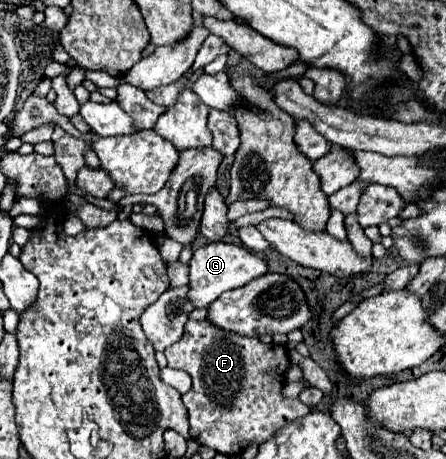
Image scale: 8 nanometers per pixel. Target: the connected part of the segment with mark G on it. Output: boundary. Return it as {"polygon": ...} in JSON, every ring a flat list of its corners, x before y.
{"polygon":[[228,242,204,244,194,250,194,256,190,260,190,292,188,292,190,302,196,308,206,308,222,292,240,288,266,272,268,272,268,262,248,248,242,248,238,244,228,244]]}

